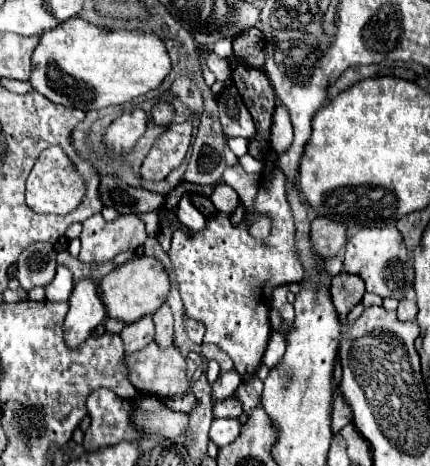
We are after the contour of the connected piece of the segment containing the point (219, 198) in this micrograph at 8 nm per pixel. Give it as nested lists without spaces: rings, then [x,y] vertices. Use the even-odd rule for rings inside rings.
[[[218,183],[218,185],[212,187],[210,201],[214,203],[214,207],[216,207],[218,211],[222,211],[222,213],[228,215],[228,217],[230,217],[230,215],[236,211],[236,207],[238,207],[238,195],[236,195],[236,191],[234,191],[230,185],[226,185],[226,183]]]

